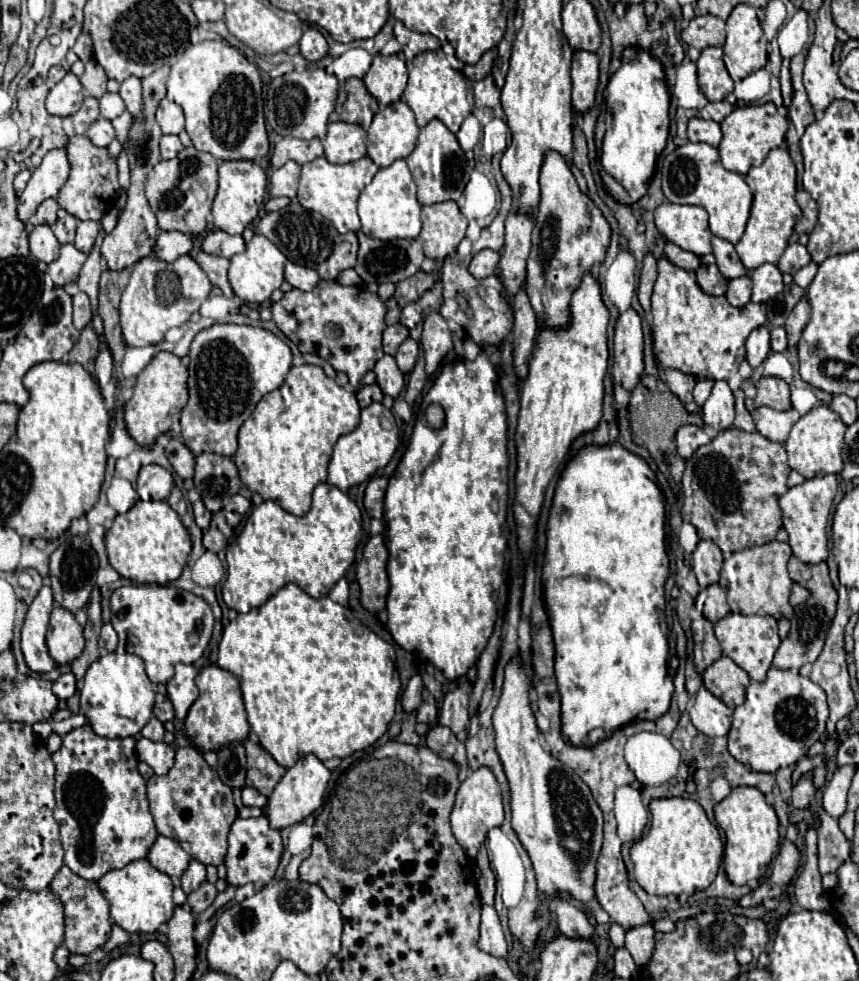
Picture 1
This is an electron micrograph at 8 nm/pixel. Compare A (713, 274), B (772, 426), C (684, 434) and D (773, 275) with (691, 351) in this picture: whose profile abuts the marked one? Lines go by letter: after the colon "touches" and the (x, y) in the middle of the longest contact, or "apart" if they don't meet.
A: touches (705, 290)
B: apart
C: apart
D: touches (757, 302)

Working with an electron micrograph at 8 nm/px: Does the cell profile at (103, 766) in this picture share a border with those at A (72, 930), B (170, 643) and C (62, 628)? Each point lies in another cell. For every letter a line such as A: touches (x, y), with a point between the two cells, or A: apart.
A: touches (79, 874)
B: apart
C: apart

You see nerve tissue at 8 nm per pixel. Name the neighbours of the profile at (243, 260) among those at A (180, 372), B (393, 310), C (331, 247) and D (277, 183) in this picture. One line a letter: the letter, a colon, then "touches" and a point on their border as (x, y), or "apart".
A: apart
B: apart
C: touches (274, 244)
D: apart

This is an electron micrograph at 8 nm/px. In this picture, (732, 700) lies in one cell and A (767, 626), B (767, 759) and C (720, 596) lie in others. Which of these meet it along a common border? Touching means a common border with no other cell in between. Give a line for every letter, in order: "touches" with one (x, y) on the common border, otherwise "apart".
A: touches (738, 666)
B: touches (744, 697)
C: apart

